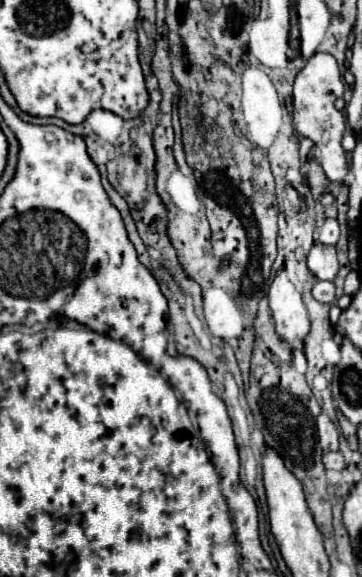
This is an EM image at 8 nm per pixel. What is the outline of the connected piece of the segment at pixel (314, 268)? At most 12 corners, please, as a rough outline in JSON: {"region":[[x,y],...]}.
{"region":[[314,243],[308,269],[318,279],[334,281],[338,257],[334,245]]}

